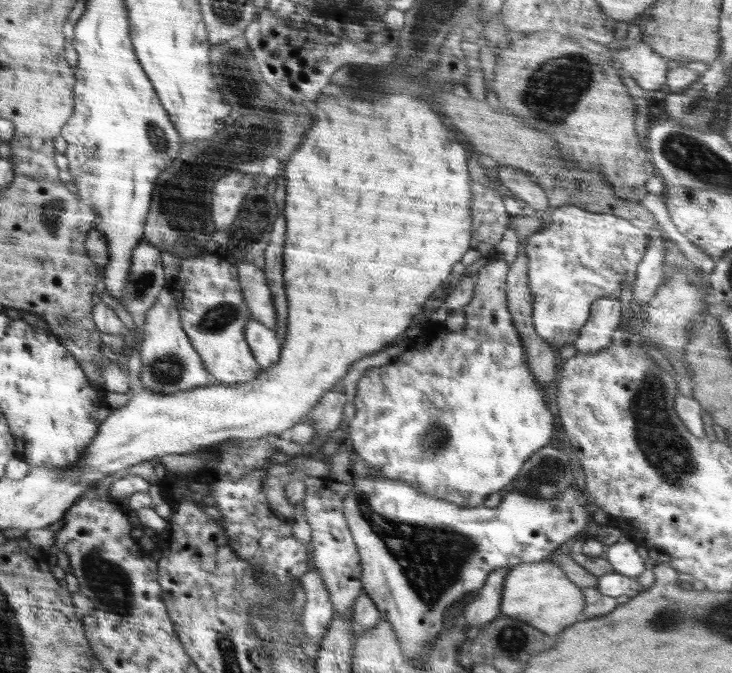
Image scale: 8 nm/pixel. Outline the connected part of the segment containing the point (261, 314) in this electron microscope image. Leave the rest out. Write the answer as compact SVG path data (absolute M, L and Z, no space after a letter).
M252 262L234 263L238 269L238 281L242 287L244 302L248 305L251 316L276 333L276 307L266 275Z

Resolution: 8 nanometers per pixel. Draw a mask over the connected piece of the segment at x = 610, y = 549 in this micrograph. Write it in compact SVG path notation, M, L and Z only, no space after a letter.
M624 533L616 543L605 547L603 555L617 573L628 577L638 577L644 572L646 566L636 548L638 548L637 541Z

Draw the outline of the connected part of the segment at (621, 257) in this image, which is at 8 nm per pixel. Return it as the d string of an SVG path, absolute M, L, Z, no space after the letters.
M566 205L552 209L552 222L525 239L528 255L528 289L532 291L532 321L534 330L544 341L559 350L578 338L582 325L588 322L592 302L604 296L619 298L624 284L636 278L636 266L644 256L646 236L628 220L612 214L590 214L578 206Z

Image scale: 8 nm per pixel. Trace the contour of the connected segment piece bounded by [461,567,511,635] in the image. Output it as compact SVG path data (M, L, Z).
M500 567L488 573L486 583L477 592L477 597L464 608L461 619L468 631L473 635L480 630L485 622L488 624L495 620L501 613L500 602L502 602L502 588L504 588L504 578L508 576L510 567Z

